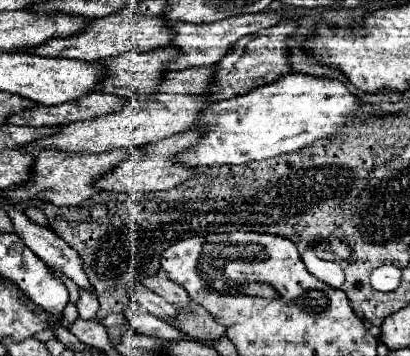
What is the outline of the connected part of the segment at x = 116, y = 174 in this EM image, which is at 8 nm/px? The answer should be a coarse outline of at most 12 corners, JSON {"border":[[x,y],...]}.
{"border":[[185,131],[133,149],[99,191],[163,191],[193,177],[173,161],[201,137]]}

